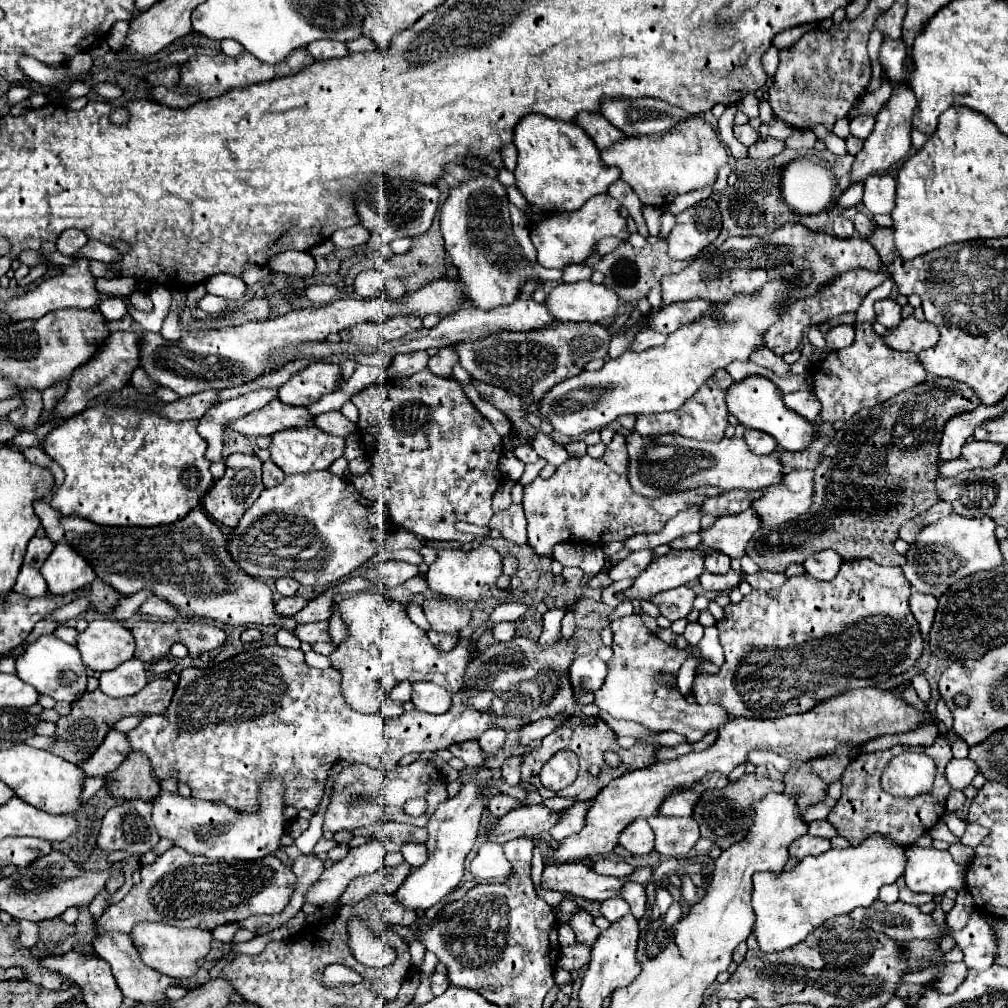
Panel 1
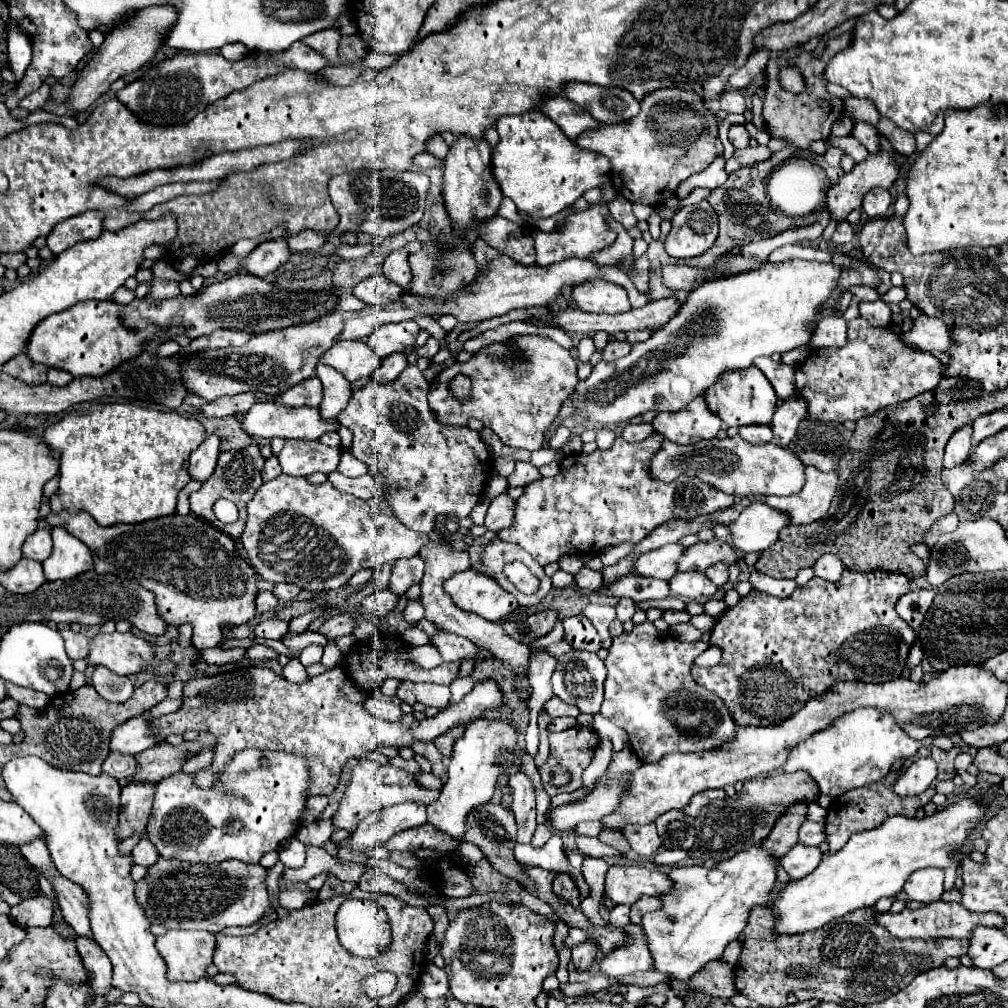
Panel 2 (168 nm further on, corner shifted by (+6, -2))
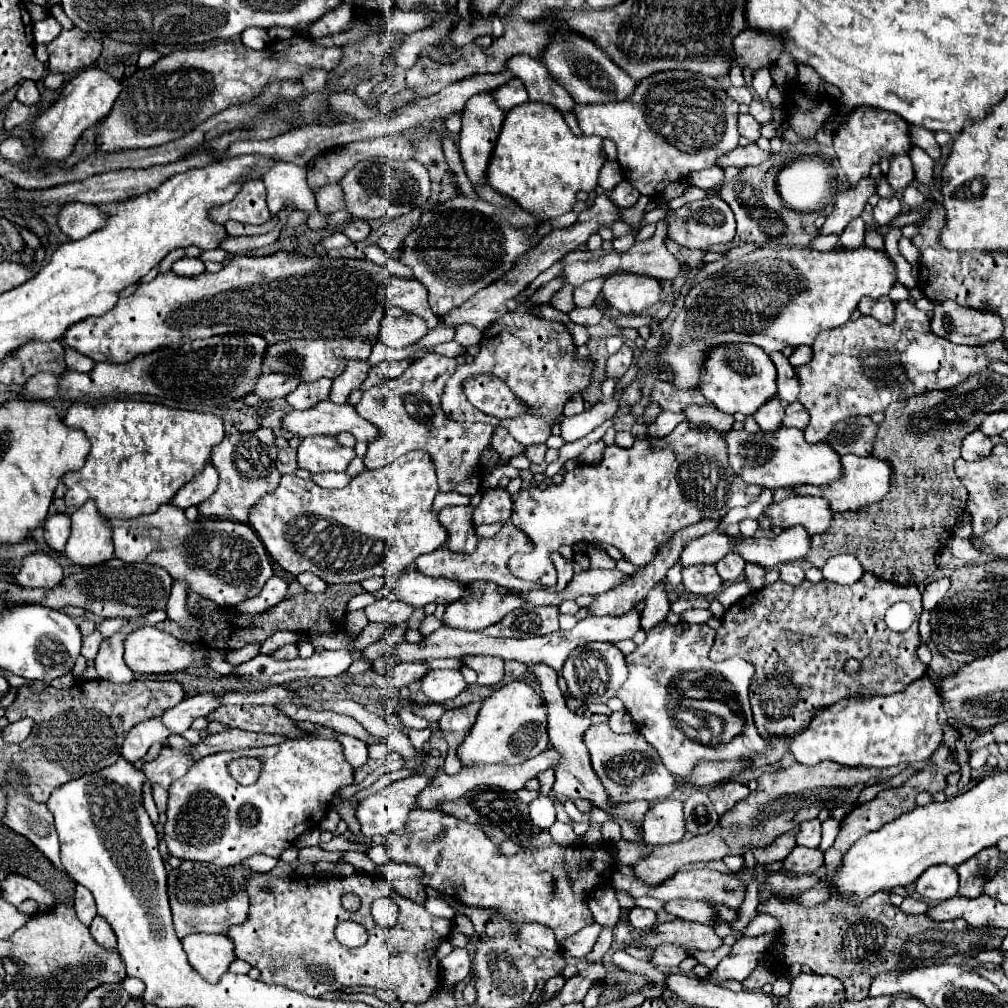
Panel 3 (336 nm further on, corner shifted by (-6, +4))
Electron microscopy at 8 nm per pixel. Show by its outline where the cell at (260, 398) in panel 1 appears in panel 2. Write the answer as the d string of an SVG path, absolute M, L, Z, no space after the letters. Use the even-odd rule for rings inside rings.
M209 434L207 440L191 454L189 468L187 468L191 480L205 482L215 470L217 456L219 456L219 438L215 434Z

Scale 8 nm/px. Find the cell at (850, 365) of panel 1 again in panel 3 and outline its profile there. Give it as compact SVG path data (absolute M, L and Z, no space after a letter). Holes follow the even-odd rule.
M907 300L897 304L895 320L887 326L869 316L849 320L841 328L833 328L833 332L817 336L811 362L797 368L801 382L799 402L811 416L805 440L811 444L821 442L837 420L883 412L889 402L905 400L925 390L953 388L969 374L985 370L987 362L995 358L1001 358L1001 340L977 348L951 344L937 338L929 328L929 316Z

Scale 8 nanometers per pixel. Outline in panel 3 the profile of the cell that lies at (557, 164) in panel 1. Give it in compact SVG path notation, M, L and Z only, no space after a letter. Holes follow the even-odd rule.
M525 102L515 108L511 108L505 114L505 124L501 128L501 136L497 140L497 148L493 150L491 170L489 170L489 184L499 190L501 194L507 194L515 198L525 212L535 216L537 220L551 220L555 216L561 216L565 212L571 212L573 204L577 202L577 192L593 192L599 180L599 170L607 162L603 144L599 136L577 136L571 132L571 128L565 124L561 112L545 102Z

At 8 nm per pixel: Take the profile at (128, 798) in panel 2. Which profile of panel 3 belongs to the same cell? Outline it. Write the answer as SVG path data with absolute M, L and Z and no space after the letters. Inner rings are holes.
M165 746L157 760L143 764L143 774L151 782L151 786L159 784L167 790L171 786L171 780L181 778L191 766L193 760L189 760L185 752L173 752L173 748Z

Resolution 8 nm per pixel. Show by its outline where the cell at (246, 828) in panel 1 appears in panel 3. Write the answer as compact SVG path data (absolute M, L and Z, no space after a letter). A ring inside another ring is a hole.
M297 738L285 740L275 746L265 748L247 748L235 752L219 752L197 760L185 776L175 780L169 788L167 800L167 824L163 828L167 850L181 858L181 860L201 860L201 862L215 862L217 866L233 866L241 864L245 858L253 854L267 854L279 858L283 850L293 846L293 842L307 832L309 828L317 826L323 814L329 808L331 796L337 788L347 786L353 782L353 768L343 756L343 748L337 740L321 740L321 738ZM253 756L261 758L263 770L255 784L241 786L229 774L229 762L233 758Z

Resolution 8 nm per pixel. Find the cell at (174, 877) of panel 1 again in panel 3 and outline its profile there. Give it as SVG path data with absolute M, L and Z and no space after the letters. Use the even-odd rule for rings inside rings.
M181 862L179 868L173 868L167 876L167 888L169 888L169 904L173 910L173 924L179 938L193 934L193 932L213 932L213 934L225 934L233 924L243 924L249 918L249 896L247 896L247 884L249 878L257 872L249 870L243 864L219 868L211 862Z

